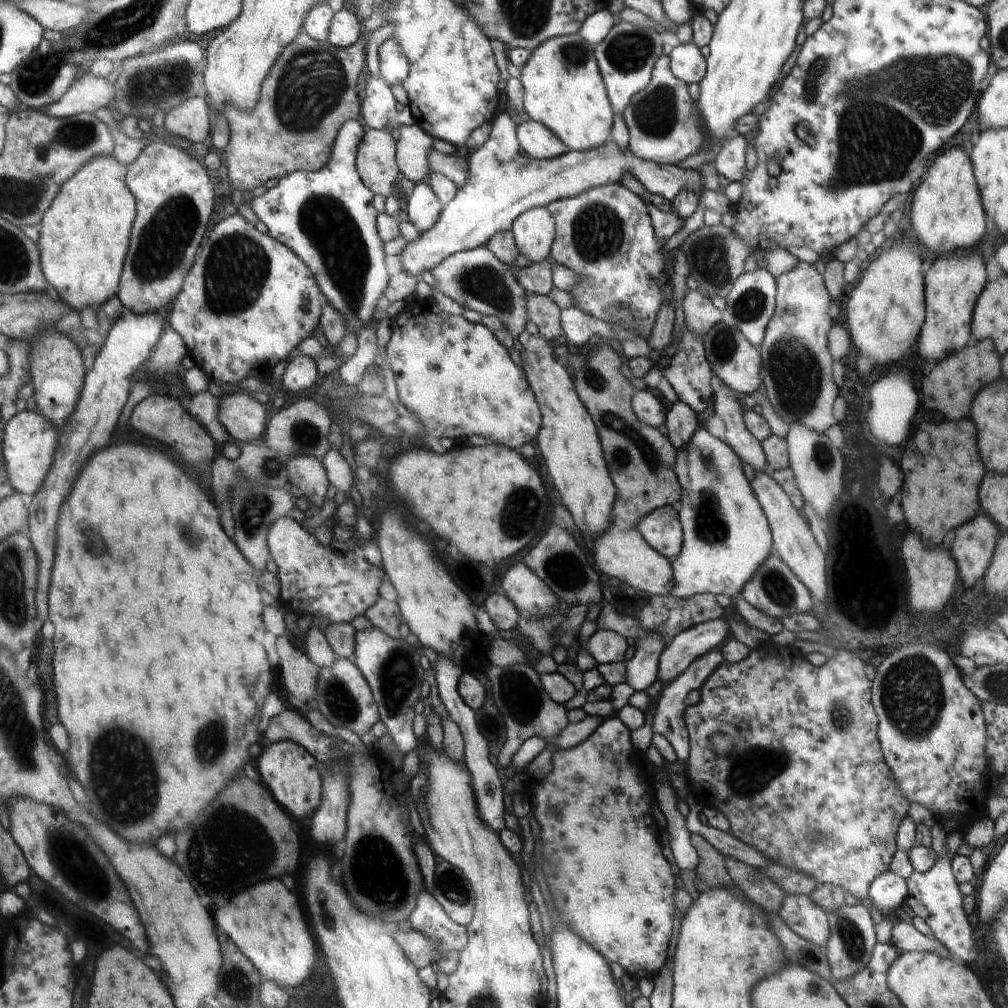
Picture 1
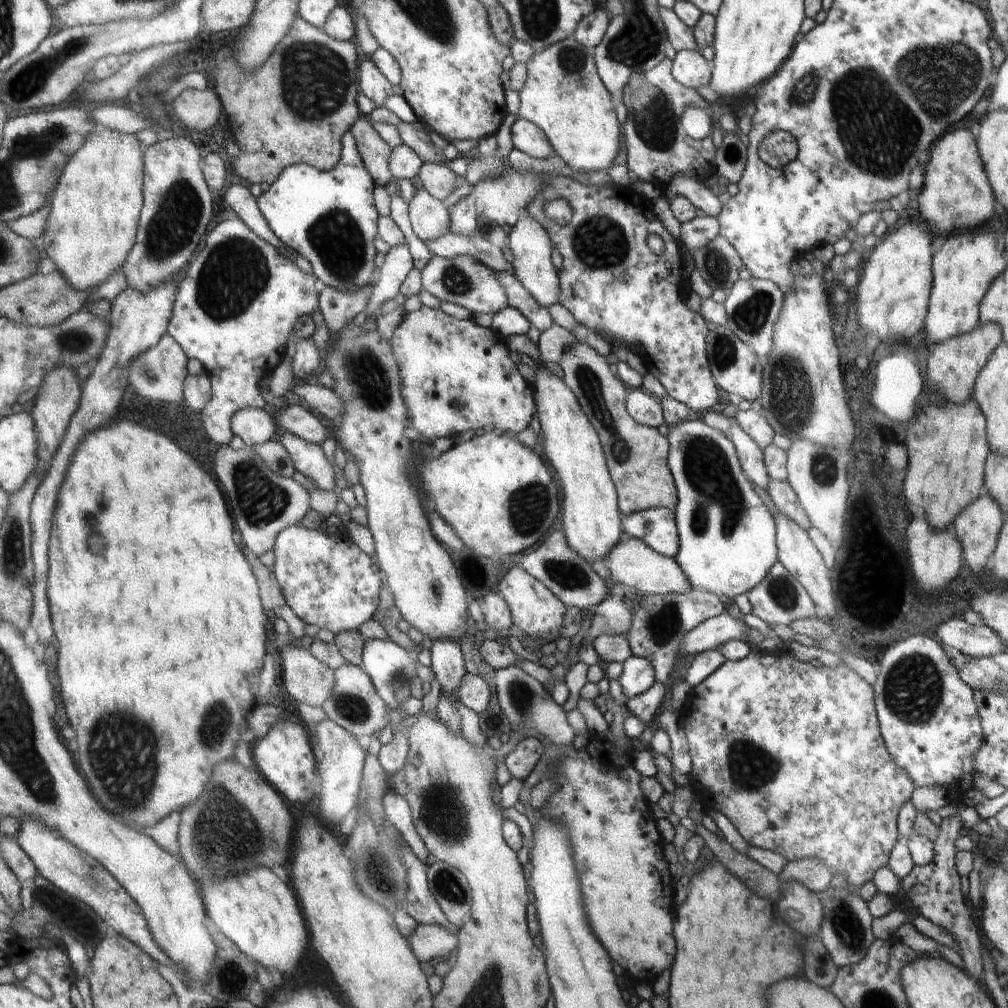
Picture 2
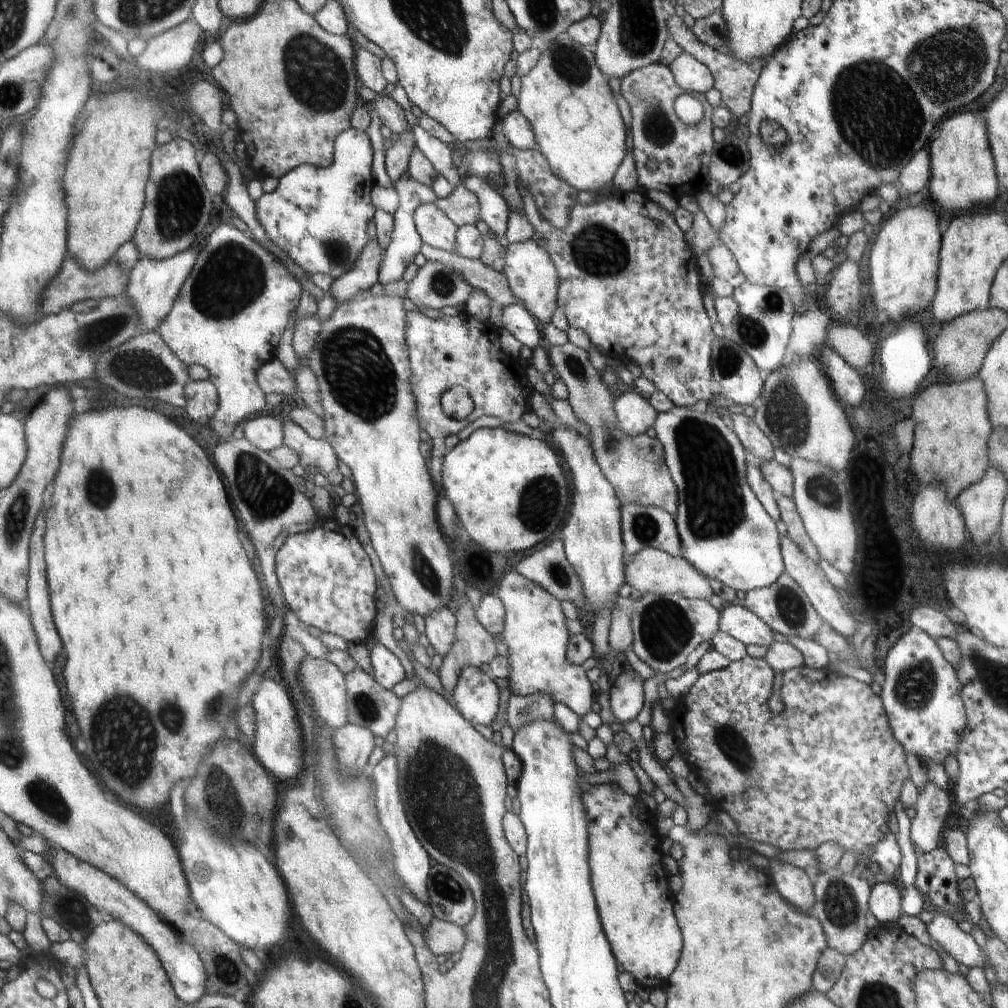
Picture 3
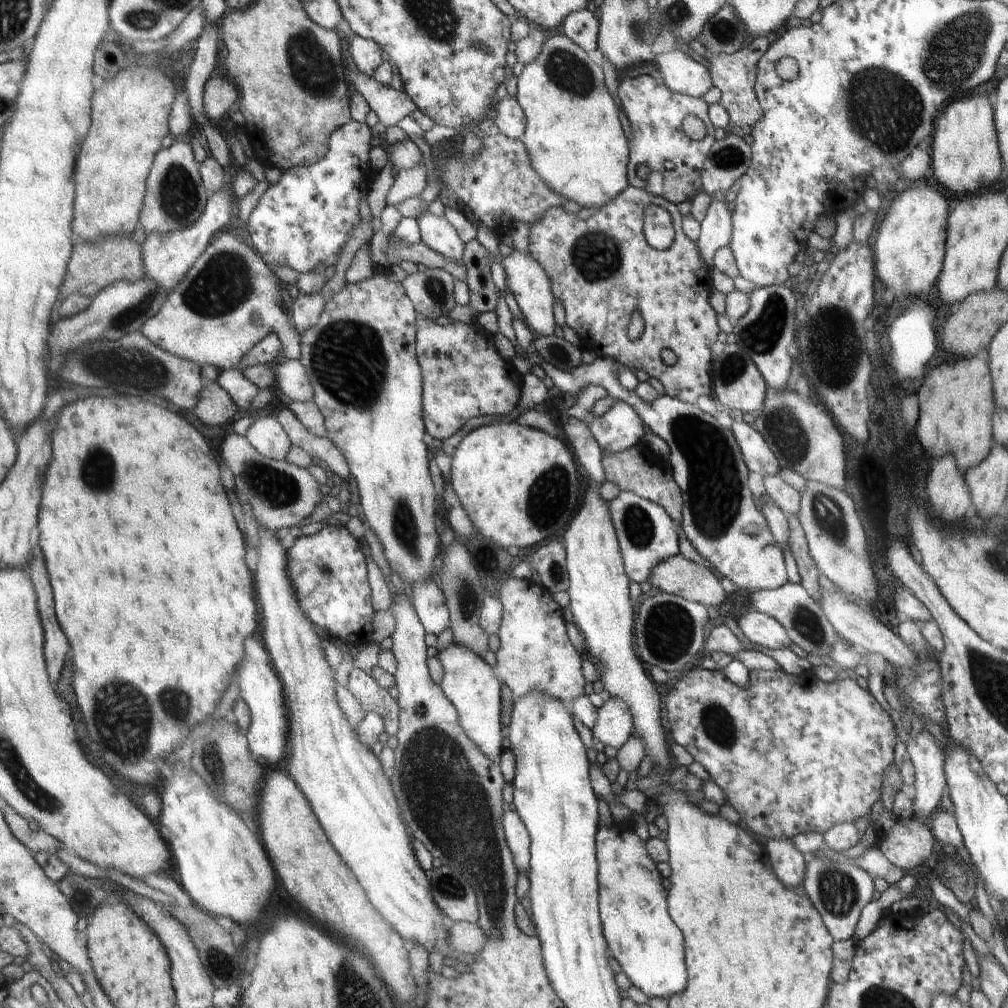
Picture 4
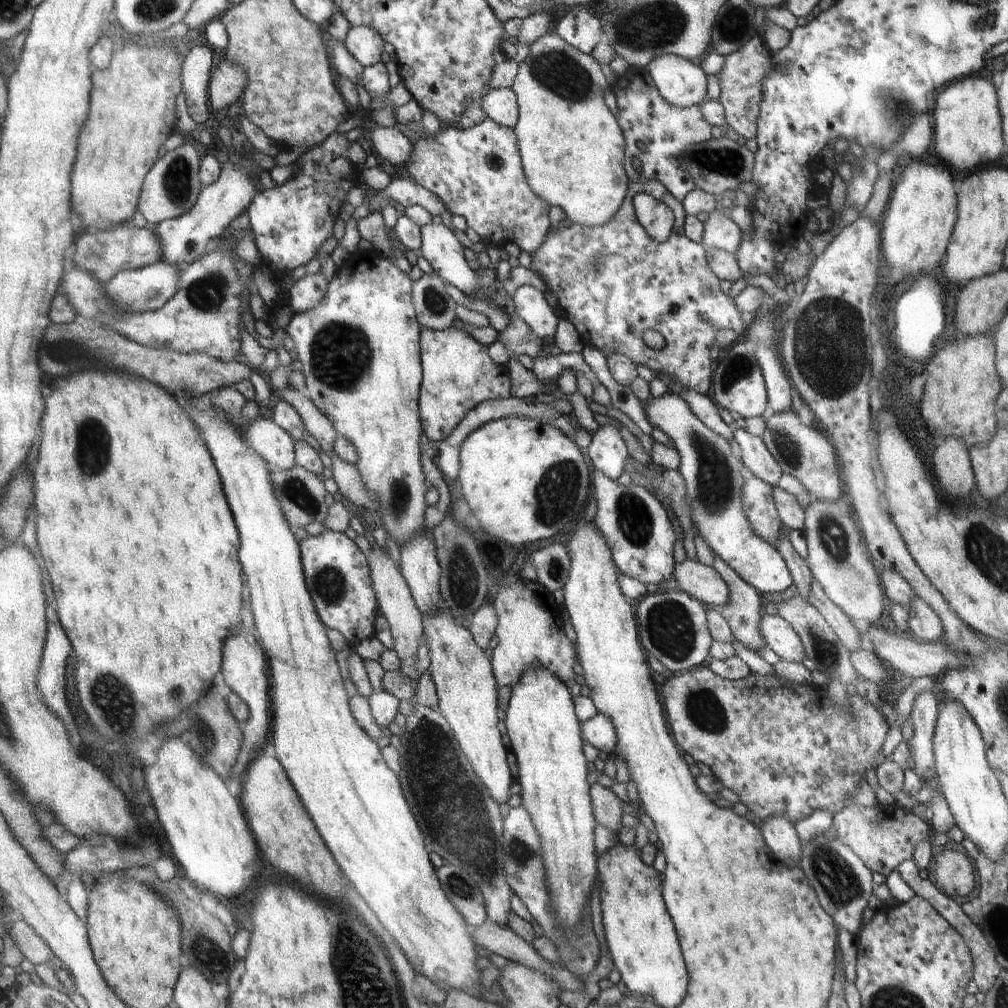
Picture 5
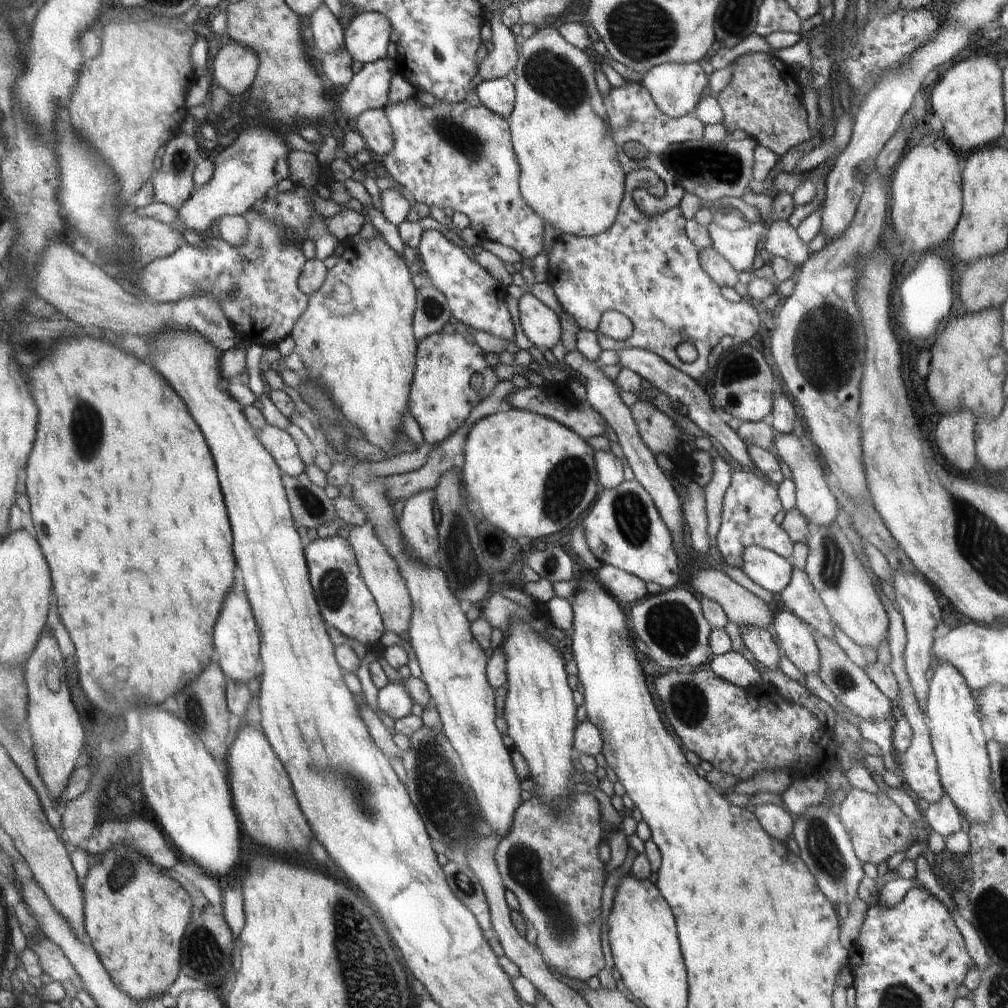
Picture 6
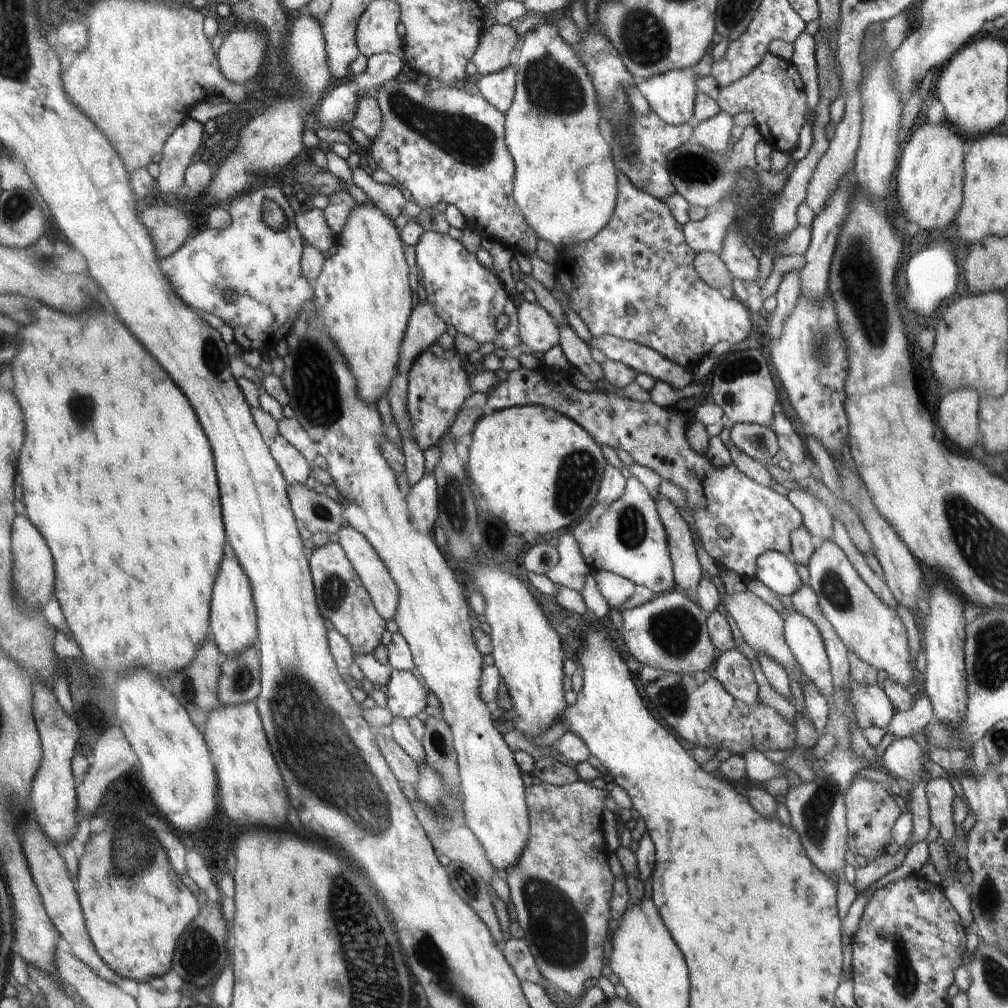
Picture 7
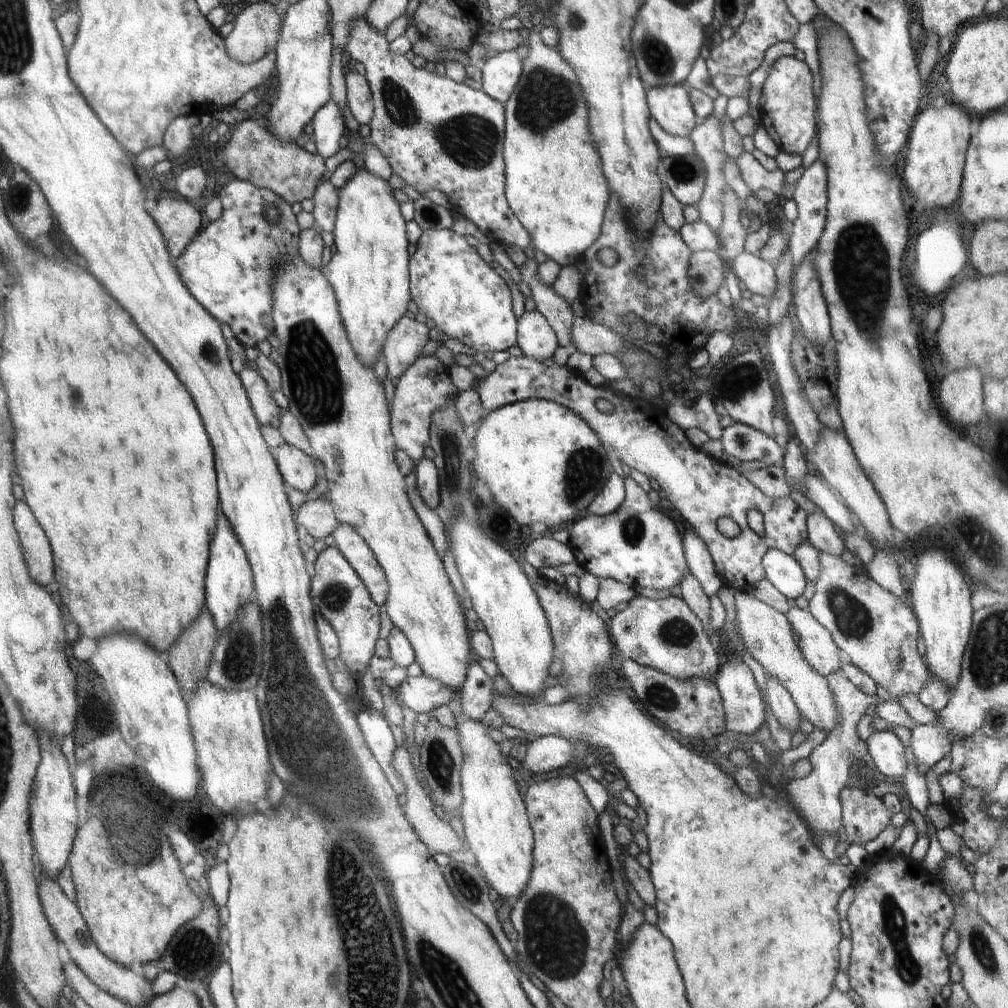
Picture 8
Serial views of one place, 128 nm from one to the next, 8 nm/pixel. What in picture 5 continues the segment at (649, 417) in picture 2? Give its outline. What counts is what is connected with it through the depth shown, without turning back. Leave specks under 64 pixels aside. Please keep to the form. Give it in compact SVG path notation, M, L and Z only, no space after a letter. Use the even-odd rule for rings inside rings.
M607 422L592 436L587 455L596 470L606 474L610 480L618 480L624 472L624 464L630 457L620 428Z

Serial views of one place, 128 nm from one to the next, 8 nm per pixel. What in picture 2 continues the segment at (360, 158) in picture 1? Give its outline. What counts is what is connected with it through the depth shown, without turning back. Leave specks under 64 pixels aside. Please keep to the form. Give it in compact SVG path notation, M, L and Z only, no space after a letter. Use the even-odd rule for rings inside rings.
M362 117L353 124L352 134L356 141L356 148L365 161L366 170L373 176L374 184L378 184L381 190L393 180L390 174L390 152L392 148L380 138L372 126L369 117Z

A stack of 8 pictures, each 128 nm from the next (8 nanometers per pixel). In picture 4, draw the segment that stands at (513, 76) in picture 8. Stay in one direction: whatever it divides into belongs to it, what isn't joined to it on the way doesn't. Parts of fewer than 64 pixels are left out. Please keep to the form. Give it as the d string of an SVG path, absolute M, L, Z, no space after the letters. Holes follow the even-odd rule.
M509 96L500 100L496 106L495 124L499 129L498 132L509 136L514 140L522 140L525 135L526 123L525 111L518 104L517 99Z

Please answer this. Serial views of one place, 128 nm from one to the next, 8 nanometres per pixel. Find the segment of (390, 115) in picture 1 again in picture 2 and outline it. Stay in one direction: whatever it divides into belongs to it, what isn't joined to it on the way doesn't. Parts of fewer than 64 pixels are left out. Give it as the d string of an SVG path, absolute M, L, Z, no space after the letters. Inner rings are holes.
M362 59L362 66L358 68L358 76L362 87L362 94L374 102L375 108L384 108L385 101L392 96L392 84L374 66L371 60Z

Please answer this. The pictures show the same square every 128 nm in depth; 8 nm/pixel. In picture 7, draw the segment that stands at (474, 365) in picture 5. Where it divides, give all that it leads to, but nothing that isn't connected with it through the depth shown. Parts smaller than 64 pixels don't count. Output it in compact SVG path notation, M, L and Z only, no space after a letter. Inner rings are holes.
M434 343L412 364L408 370L408 408L412 422L412 434L416 444L426 450L432 444L437 444L453 426L457 419L458 410L464 400L470 398L474 391L469 382L472 374L467 373L464 366L469 364L468 355L460 354L456 348L445 349Z

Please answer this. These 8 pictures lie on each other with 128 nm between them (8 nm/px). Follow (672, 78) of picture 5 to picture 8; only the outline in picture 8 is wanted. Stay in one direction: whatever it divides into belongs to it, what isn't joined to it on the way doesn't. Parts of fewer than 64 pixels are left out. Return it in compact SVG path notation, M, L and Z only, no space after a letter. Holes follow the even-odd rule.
M684 86L651 89L648 92L647 100L652 118L666 133L678 137L690 137L696 129L697 116L694 116L695 110L692 110L692 106L690 106L689 94Z

